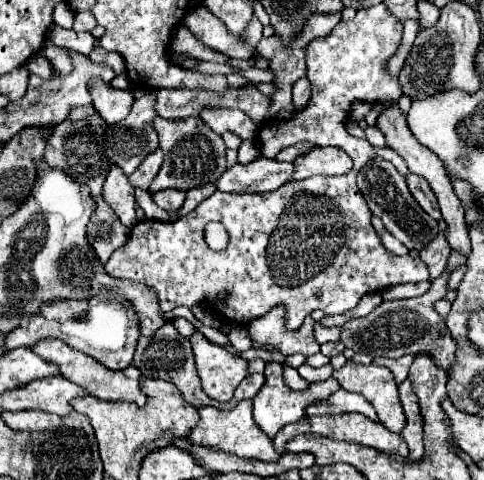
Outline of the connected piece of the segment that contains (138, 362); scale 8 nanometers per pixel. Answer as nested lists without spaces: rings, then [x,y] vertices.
[[[168,321],[166,327],[158,329],[154,333],[154,337],[146,339],[146,337],[140,337],[138,339],[138,347],[136,347],[136,355],[134,355],[134,365],[142,371],[142,375],[146,377],[152,377],[152,379],[166,379],[170,383],[174,383],[178,387],[178,391],[182,393],[184,401],[190,403],[192,407],[206,407],[206,405],[214,405],[218,409],[232,409],[238,399],[242,397],[254,397],[256,391],[262,387],[264,383],[264,375],[262,373],[254,373],[254,375],[247,376],[237,387],[235,393],[228,401],[228,403],[218,403],[214,399],[210,399],[204,391],[202,391],[202,385],[200,385],[200,379],[198,379],[198,371],[196,371],[196,365],[194,365],[194,355],[192,355],[192,347],[190,347],[190,341],[186,337],[182,337],[174,325]]]

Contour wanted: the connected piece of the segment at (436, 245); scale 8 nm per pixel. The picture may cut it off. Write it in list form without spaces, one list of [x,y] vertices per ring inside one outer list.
[[[438,233],[436,239],[432,243],[428,243],[422,251],[420,251],[420,259],[428,265],[430,269],[430,281],[434,281],[442,269],[446,267],[446,261],[448,261],[448,255],[450,255],[450,245],[446,243],[446,237],[444,233]]]

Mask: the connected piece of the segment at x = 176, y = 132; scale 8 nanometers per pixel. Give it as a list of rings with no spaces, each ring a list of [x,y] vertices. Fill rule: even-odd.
[[[200,117],[192,119],[162,119],[154,121],[160,135],[160,149],[164,151],[164,163],[152,181],[152,193],[162,189],[194,189],[206,183],[216,183],[226,167],[226,149],[220,135],[216,135]]]

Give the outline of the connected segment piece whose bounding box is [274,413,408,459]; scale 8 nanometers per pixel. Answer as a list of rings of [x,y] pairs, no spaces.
[[[342,413],[342,415],[316,415],[316,417],[304,417],[302,421],[290,423],[286,427],[282,427],[282,431],[278,431],[278,435],[274,437],[274,447],[278,449],[278,453],[284,453],[284,445],[294,439],[300,433],[320,433],[326,437],[332,437],[336,441],[350,441],[350,443],[360,443],[360,445],[368,445],[392,455],[400,455],[402,459],[408,457],[408,447],[404,443],[404,439],[400,437],[400,433],[392,433],[388,431],[382,423],[376,423],[372,419],[368,419],[366,415],[360,413]]]

